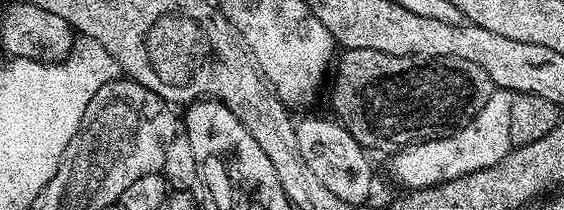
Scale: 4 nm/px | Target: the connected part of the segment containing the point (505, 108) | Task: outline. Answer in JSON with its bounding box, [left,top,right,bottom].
[390,89,513,189]

